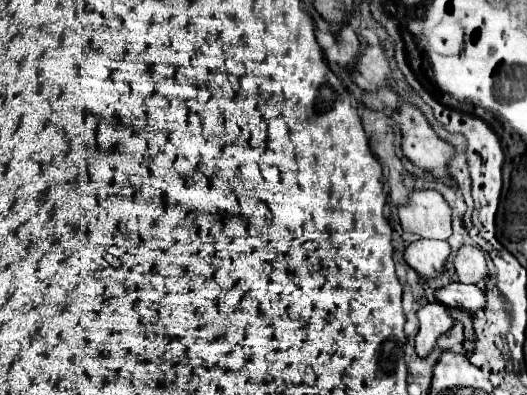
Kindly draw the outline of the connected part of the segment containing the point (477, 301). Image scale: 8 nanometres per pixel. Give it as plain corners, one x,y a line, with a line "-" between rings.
452,282
436,292
436,298
454,310
462,310
466,314
476,314
478,310
484,310
486,306
486,296
478,286
470,284
460,284

